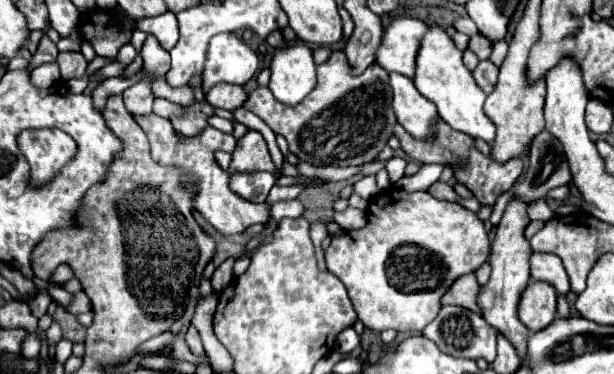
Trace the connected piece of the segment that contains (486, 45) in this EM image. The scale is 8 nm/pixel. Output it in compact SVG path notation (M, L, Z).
M480 33L470 38L468 48L475 52L480 61L488 59L492 52L492 44Z

